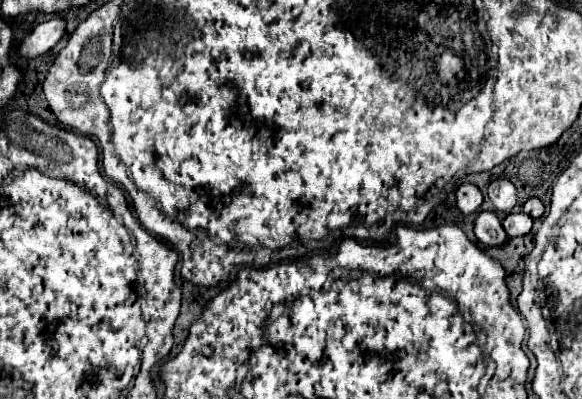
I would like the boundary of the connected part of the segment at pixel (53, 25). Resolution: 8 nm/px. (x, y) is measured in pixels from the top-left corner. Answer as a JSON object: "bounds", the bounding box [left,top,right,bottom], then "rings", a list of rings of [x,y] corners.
{"bounds":[16,16,66,58],"rings":[[[54,16],[48,22],[38,24],[32,30],[32,34],[22,40],[16,54],[20,58],[38,58],[38,56],[46,54],[64,36],[64,32],[66,32],[64,30],[64,20],[60,16]]]}

